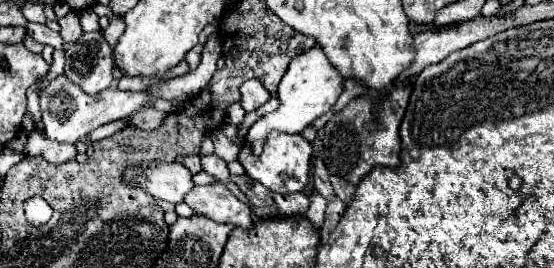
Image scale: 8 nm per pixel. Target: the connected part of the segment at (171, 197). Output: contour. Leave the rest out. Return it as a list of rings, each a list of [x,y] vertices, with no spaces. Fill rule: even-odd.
[[[150,162],[142,166],[126,166],[124,170],[124,184],[132,188],[140,188],[154,198],[168,200],[178,204],[184,196],[194,188],[192,174],[186,170],[184,164],[178,162]]]

